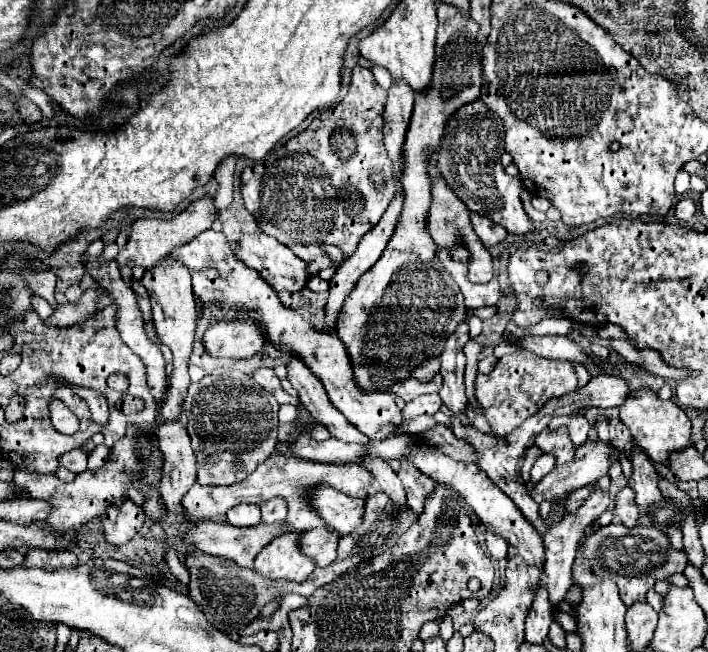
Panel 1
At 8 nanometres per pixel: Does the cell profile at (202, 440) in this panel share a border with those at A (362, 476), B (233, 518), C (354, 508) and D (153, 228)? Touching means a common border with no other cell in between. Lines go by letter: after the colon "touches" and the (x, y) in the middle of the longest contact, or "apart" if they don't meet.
A: touches (235, 482)
B: apart
C: apart
D: apart

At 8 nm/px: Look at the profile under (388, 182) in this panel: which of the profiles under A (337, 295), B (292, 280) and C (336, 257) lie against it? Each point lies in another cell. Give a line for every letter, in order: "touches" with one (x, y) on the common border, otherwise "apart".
A: touches (375, 225)
B: touches (302, 260)
C: touches (329, 256)

